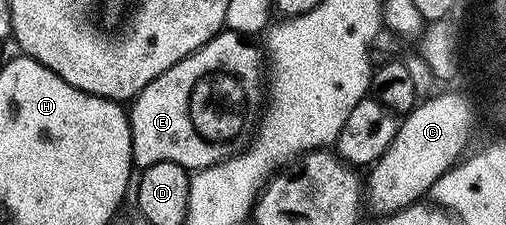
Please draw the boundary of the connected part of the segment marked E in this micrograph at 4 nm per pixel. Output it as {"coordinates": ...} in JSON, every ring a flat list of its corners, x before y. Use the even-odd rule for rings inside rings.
{"coordinates":[[223,30,207,44,164,70,164,74,148,82,148,86,144,86,144,90,134,97,128,115,133,163,139,169,146,169,158,162,178,163,187,170,207,168,229,156,237,156,240,150,251,143,264,104,264,58,249,42,245,35],[198,135,207,136,218,144,209,144]]}

